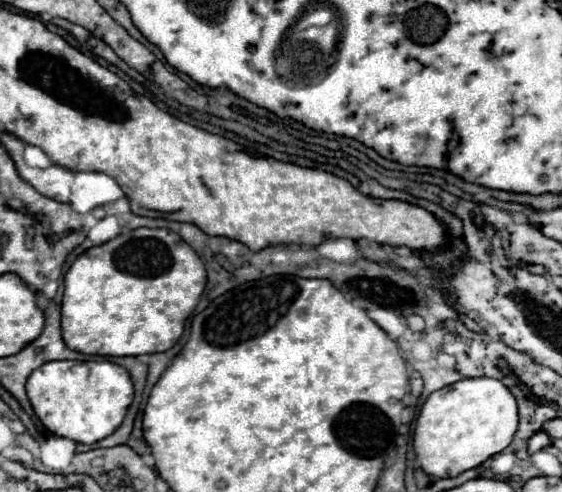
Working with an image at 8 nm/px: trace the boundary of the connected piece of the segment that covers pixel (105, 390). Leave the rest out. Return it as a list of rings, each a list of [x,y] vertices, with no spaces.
[[[49,361],[35,369],[27,379],[27,395],[33,411],[53,435],[71,437],[77,443],[91,445],[109,437],[123,423],[127,407],[133,401],[133,383],[129,371],[111,361]]]

